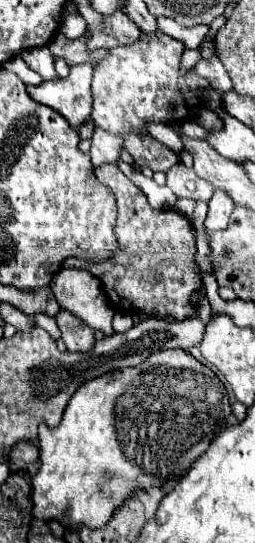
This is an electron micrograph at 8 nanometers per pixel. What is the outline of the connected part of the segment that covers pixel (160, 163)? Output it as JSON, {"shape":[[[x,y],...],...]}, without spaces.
{"shape":[[[141,33],[141,37],[135,43],[127,47],[109,49],[107,57],[101,63],[97,63],[93,73],[91,119],[97,127],[103,127],[109,133],[123,135],[123,147],[125,151],[131,153],[135,165],[151,167],[153,171],[163,171],[163,173],[167,171],[167,185],[175,191],[177,197],[209,201],[213,193],[213,185],[199,179],[197,189],[189,191],[187,181],[195,177],[193,169],[187,169],[183,163],[177,163],[179,161],[177,153],[147,133],[147,123],[183,123],[195,119],[203,105],[199,93],[209,87],[209,81],[199,77],[195,69],[191,69],[185,75],[181,73],[181,57],[185,49],[187,47],[183,41],[177,41],[165,33],[151,33],[151,35]]]}

